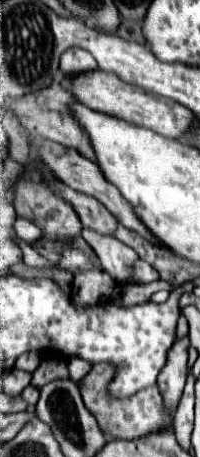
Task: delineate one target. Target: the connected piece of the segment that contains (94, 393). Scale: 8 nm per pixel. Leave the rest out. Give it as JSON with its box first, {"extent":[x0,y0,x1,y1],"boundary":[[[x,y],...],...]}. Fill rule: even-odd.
{"extent":[81,362,171,440],"boundary":[[[101,362],[91,368],[91,372],[81,380],[81,396],[89,412],[97,418],[99,428],[109,436],[111,440],[121,440],[121,438],[143,438],[151,432],[165,432],[171,426],[171,414],[163,402],[163,396],[157,388],[157,384],[139,390],[137,394],[131,396],[131,400],[109,400],[105,396],[105,388],[109,388],[109,380],[113,380],[115,368],[113,364]]]}

